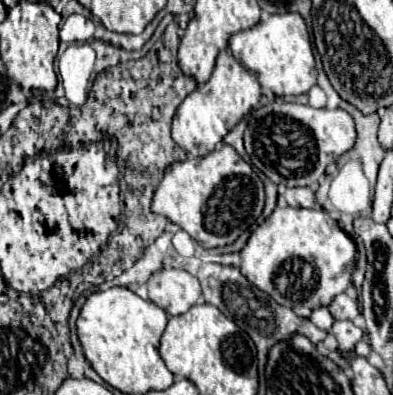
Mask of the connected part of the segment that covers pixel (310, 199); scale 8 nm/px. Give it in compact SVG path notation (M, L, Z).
M294 187L294 189L286 189L284 197L288 201L290 207L306 207L312 209L316 205L316 195L310 187Z

